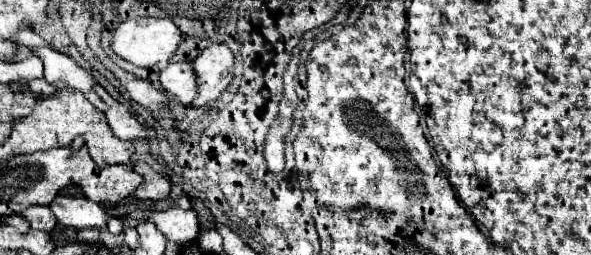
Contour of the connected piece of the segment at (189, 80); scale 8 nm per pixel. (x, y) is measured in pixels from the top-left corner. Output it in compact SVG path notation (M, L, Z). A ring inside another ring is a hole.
M168 63L168 67L160 73L160 83L168 93L172 93L184 105L192 103L196 97L196 73L192 65Z

